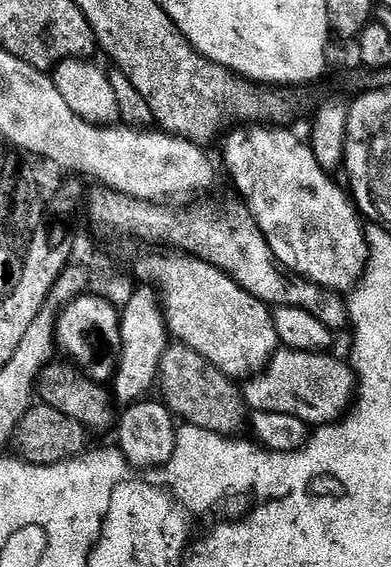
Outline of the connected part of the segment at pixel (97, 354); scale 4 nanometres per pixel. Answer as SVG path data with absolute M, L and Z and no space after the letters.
M84 294L72 300L64 308L60 320L55 321L59 347L69 356L71 363L90 380L108 382L118 368L120 355L120 317L110 301L100 296Z

